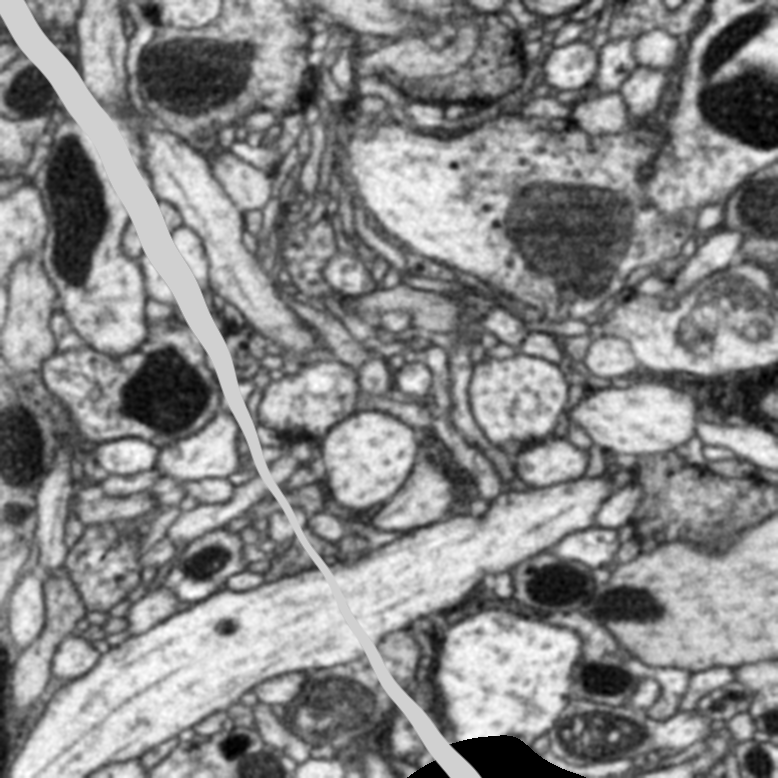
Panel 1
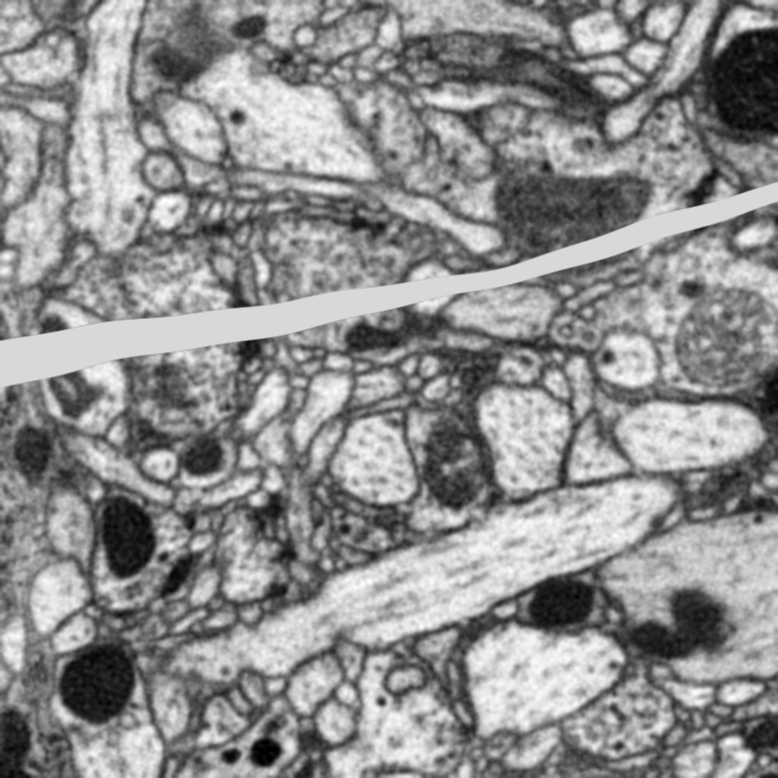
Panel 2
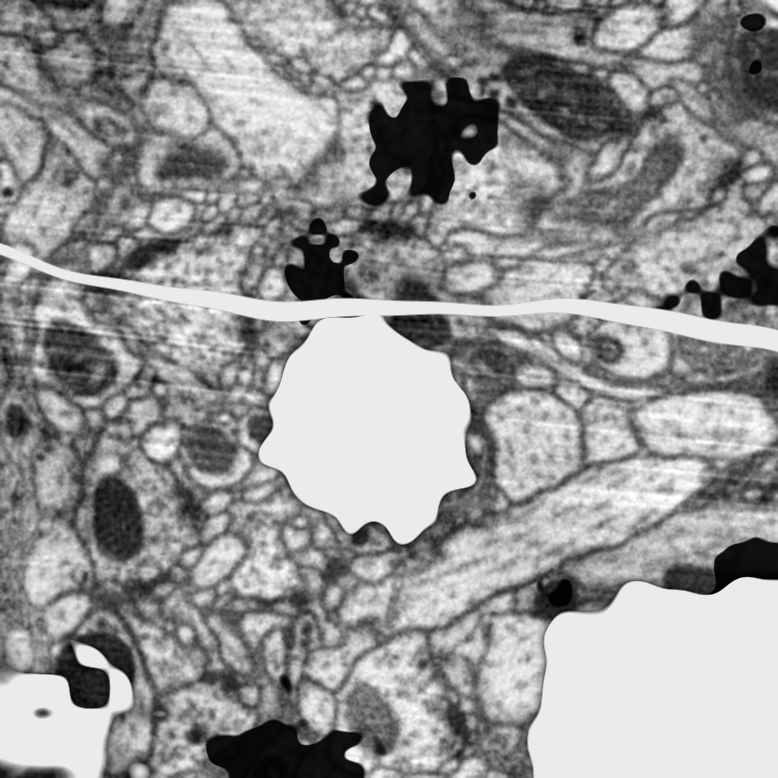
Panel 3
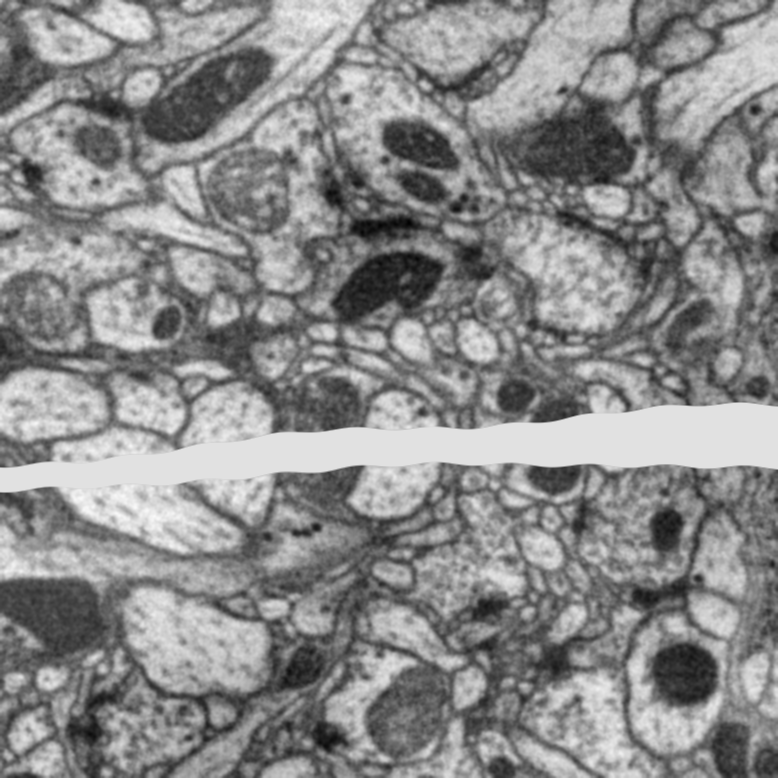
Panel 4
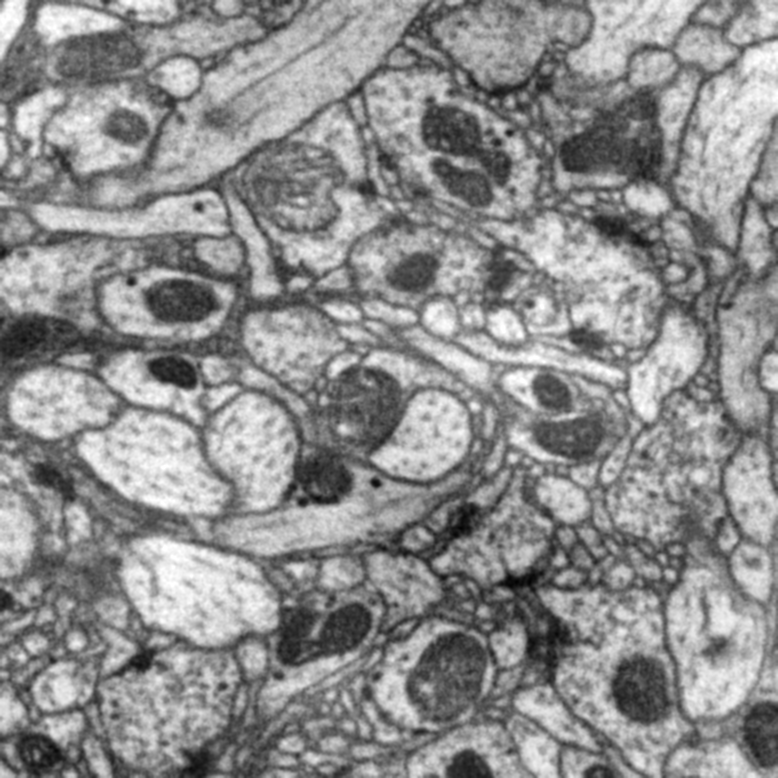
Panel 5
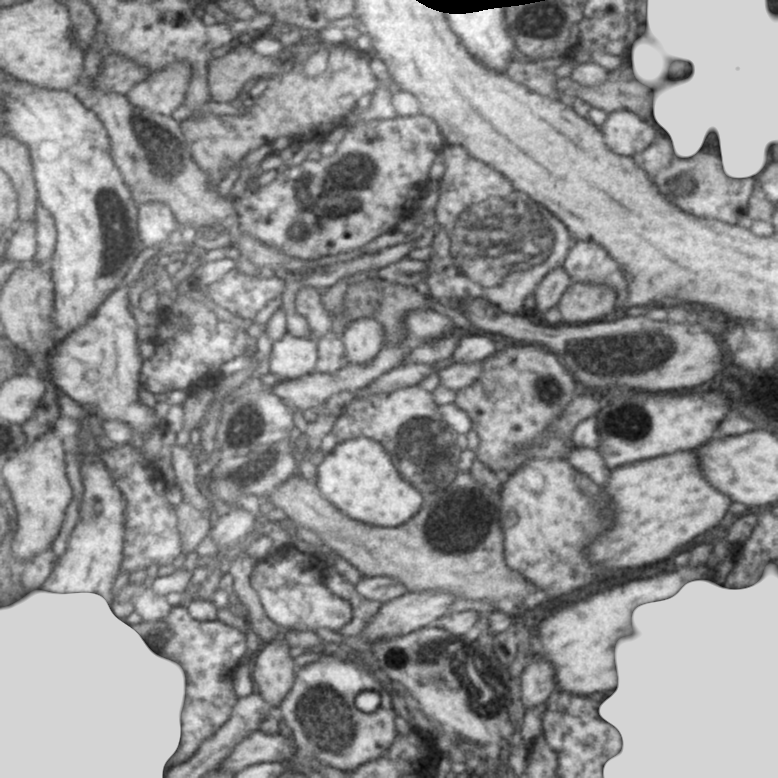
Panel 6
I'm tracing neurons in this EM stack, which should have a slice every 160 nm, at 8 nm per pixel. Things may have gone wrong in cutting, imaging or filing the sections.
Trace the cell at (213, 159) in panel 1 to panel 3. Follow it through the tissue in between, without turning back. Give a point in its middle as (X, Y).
(173, 107)

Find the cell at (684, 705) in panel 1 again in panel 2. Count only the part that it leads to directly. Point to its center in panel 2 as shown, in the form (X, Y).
(736, 692)

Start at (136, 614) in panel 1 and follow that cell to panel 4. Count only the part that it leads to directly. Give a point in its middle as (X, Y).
(541, 550)

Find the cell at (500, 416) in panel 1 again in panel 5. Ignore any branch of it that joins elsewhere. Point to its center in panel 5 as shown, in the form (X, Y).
(252, 443)

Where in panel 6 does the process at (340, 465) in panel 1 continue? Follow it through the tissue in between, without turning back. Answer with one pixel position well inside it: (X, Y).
(360, 478)

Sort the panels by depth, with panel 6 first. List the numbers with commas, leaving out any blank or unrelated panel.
6, 5, 4, 3, 2, 1

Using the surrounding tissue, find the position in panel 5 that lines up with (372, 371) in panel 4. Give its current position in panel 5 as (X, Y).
(413, 369)

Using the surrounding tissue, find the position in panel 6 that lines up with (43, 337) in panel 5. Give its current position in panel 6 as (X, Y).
(748, 400)

